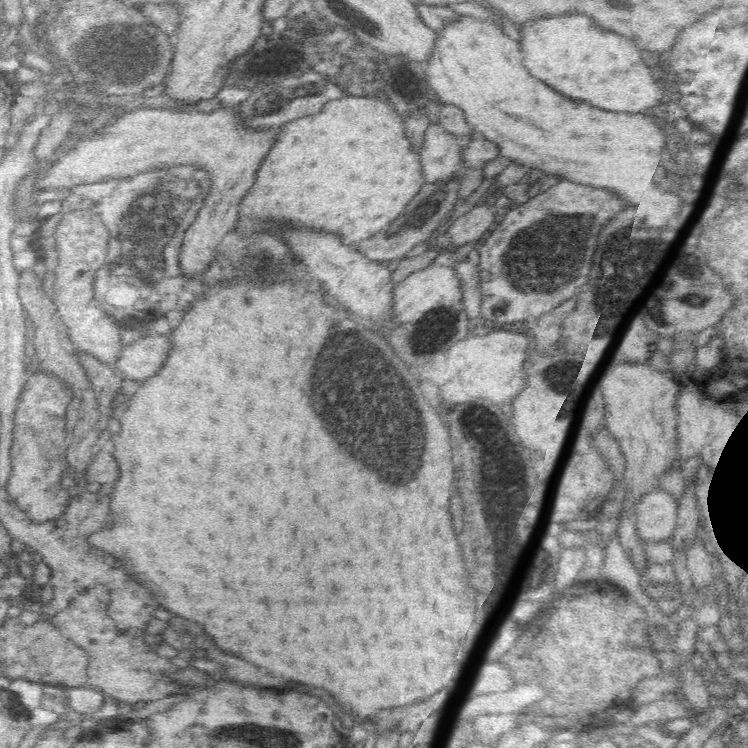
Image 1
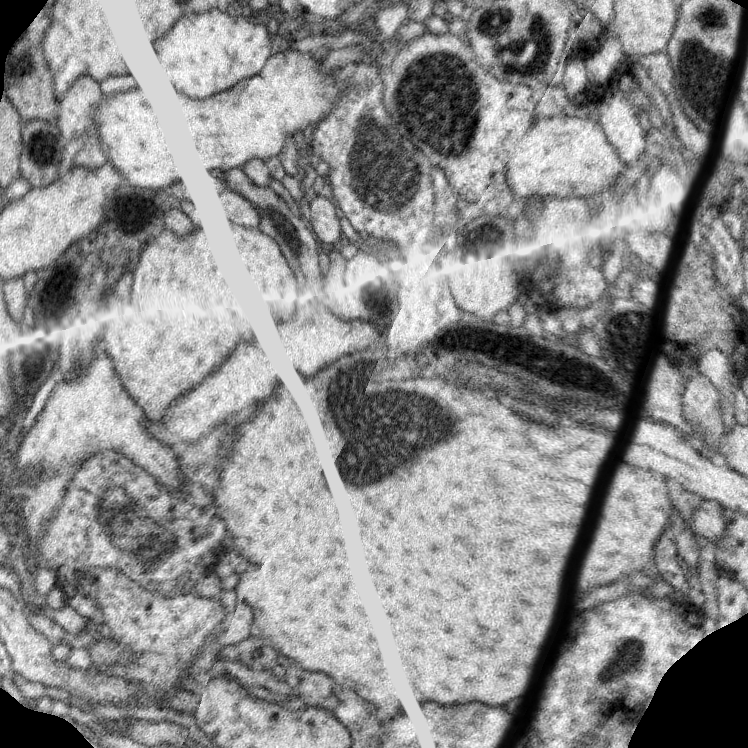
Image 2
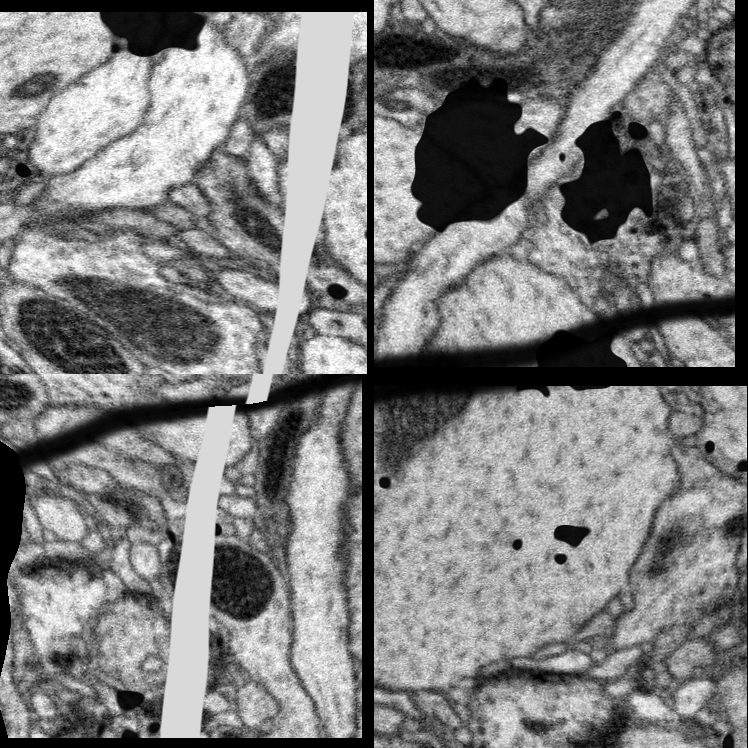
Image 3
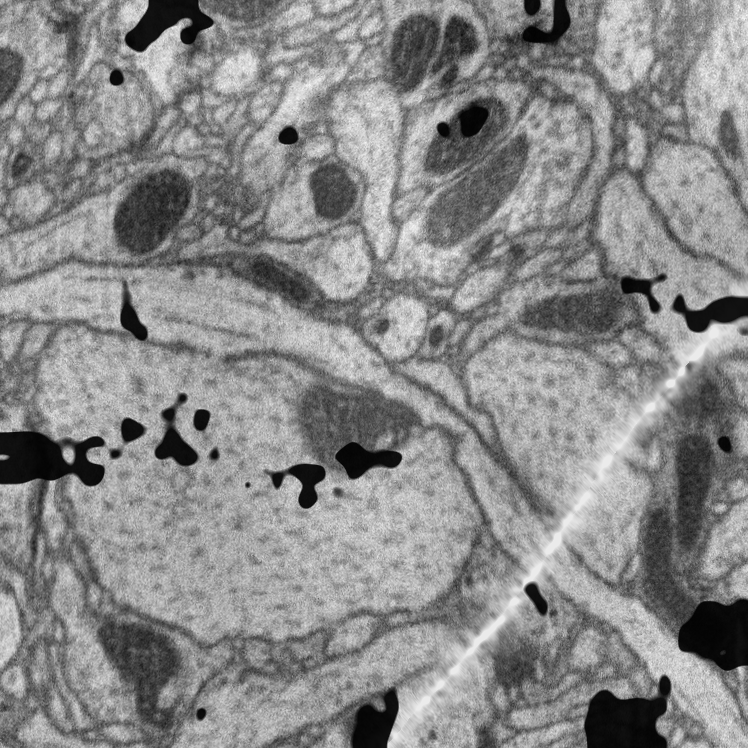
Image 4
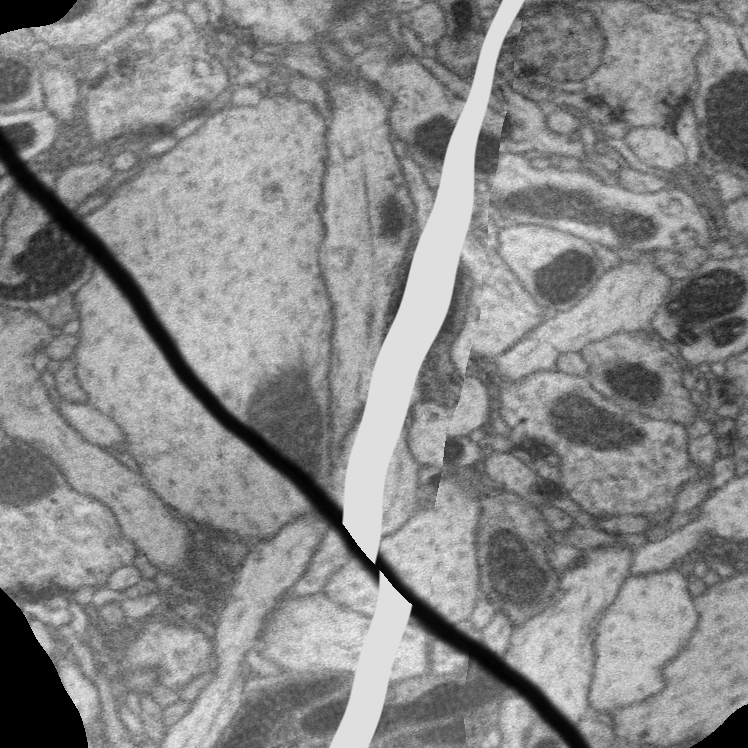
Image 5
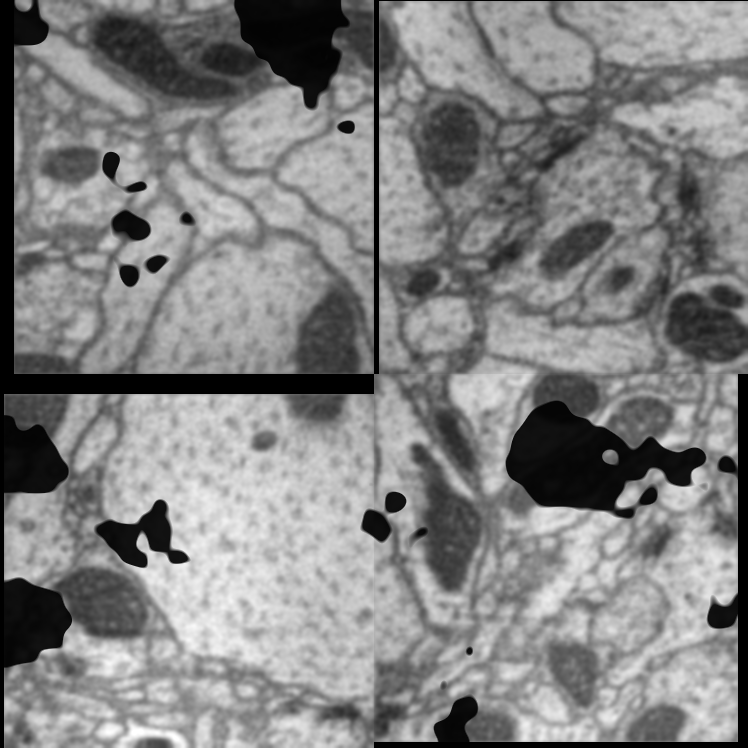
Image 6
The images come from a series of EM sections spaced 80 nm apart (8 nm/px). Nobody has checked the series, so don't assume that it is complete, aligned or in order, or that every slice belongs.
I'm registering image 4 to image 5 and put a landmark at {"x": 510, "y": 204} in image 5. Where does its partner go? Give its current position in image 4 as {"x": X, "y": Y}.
{"x": 246, "y": 212}

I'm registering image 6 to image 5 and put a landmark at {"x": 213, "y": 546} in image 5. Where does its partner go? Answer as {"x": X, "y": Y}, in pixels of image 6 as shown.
{"x": 181, "y": 257}

